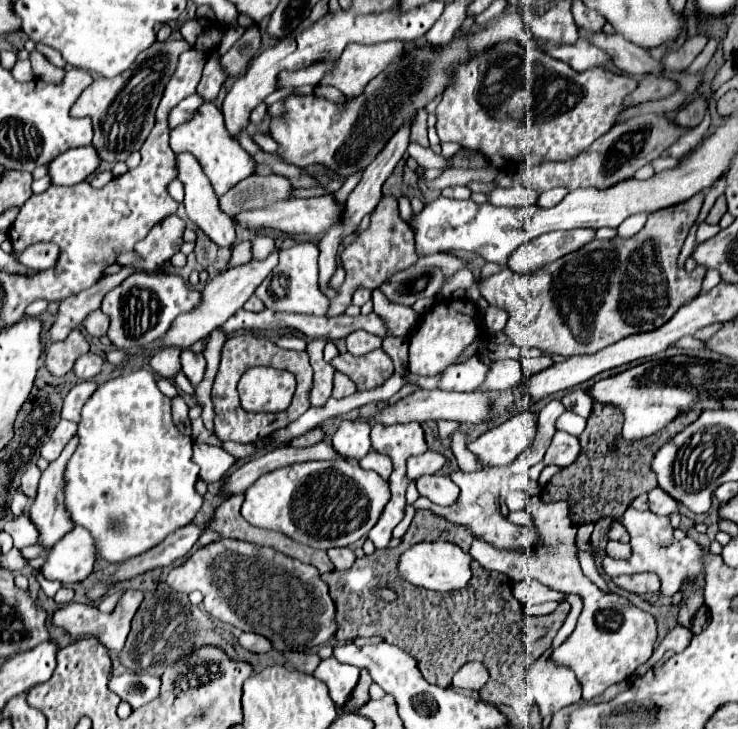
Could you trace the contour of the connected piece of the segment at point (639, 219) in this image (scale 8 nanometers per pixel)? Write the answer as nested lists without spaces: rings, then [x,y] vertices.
[[[641,213],[641,215],[633,215],[633,217],[629,217],[629,219],[625,219],[619,227],[617,227],[617,231],[619,231],[619,237],[623,237],[623,239],[627,239],[627,237],[633,237],[643,225],[645,225],[645,221],[647,221],[647,217],[649,217],[649,213]]]

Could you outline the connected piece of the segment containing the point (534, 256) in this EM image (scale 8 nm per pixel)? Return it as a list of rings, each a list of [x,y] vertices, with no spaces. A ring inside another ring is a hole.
[[[565,229],[545,233],[531,243],[523,243],[507,261],[507,267],[517,273],[533,273],[539,267],[581,249],[595,239],[595,229]]]

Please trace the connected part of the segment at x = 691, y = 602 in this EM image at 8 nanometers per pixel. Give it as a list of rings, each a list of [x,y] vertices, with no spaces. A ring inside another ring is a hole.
[[[687,585],[683,589],[683,595],[685,595],[685,603],[683,609],[679,611],[679,623],[689,627],[691,617],[697,613],[699,607],[703,607],[703,591],[697,585]]]

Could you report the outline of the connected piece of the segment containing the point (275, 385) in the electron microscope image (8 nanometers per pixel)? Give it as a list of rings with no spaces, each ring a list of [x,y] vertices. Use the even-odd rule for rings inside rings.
[[[253,367],[247,369],[239,381],[241,407],[245,411],[283,411],[295,395],[293,373]]]

